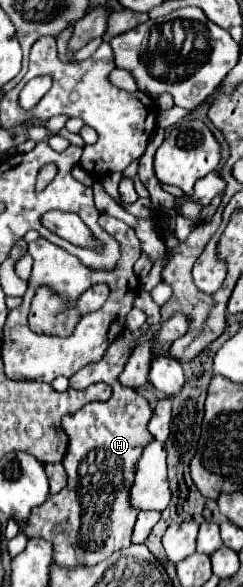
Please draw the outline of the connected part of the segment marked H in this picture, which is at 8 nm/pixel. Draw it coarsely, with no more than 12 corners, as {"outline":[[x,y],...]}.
{"outline":[[125,329],[69,379],[105,403],[63,417],[69,483],[23,527],[67,569],[131,545],[151,407],[119,375]]}

